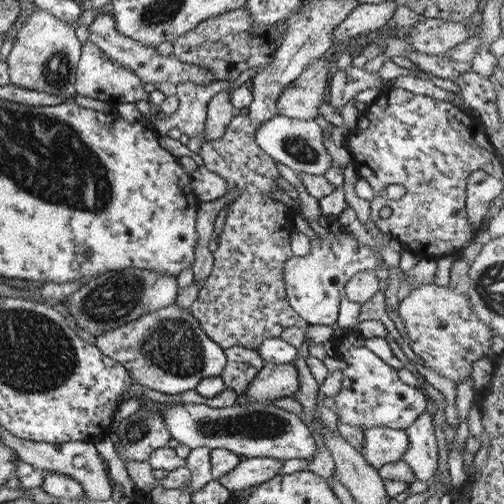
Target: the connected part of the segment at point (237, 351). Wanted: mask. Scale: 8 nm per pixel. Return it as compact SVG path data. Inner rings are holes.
M233 346L224 349L227 363L221 377L228 388L234 389L238 395L244 392L254 376L267 363L258 349L249 349L243 346Z

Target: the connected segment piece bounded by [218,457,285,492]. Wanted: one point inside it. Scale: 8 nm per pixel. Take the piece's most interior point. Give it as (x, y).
(253, 471)

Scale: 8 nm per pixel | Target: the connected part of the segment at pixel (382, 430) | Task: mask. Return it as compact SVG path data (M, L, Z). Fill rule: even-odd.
M380 426L365 428L362 456L378 471L384 464L400 460L408 449L408 434Z

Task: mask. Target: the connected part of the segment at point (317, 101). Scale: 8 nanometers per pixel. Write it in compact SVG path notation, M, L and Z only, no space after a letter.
M316 59L288 86L276 100L278 114L300 120L314 120L328 92L331 61Z

